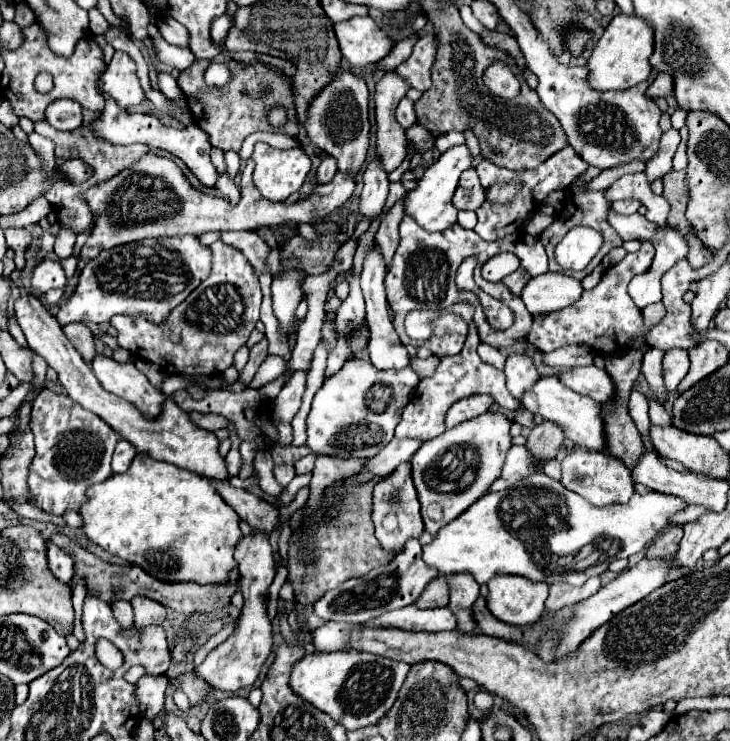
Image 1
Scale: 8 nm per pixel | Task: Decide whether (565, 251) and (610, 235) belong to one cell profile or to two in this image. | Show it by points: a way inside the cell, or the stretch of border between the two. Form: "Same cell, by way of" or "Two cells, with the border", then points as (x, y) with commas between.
Two cells, with the border (556, 260), (554, 256), (556, 246), (573, 227), (587, 226), (600, 231), (604, 239), (601, 250), (583, 272), (570, 273)

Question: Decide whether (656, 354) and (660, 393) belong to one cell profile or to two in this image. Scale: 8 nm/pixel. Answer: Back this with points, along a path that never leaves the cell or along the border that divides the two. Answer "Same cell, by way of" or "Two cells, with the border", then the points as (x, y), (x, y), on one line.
Same cell, by way of (653, 374)

